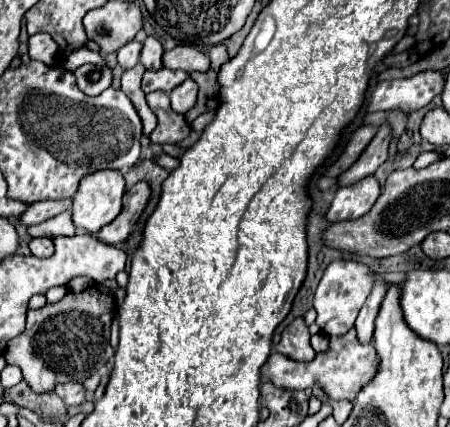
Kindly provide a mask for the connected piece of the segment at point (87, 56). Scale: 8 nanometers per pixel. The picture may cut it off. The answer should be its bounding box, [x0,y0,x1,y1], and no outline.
[65,47,105,71]

